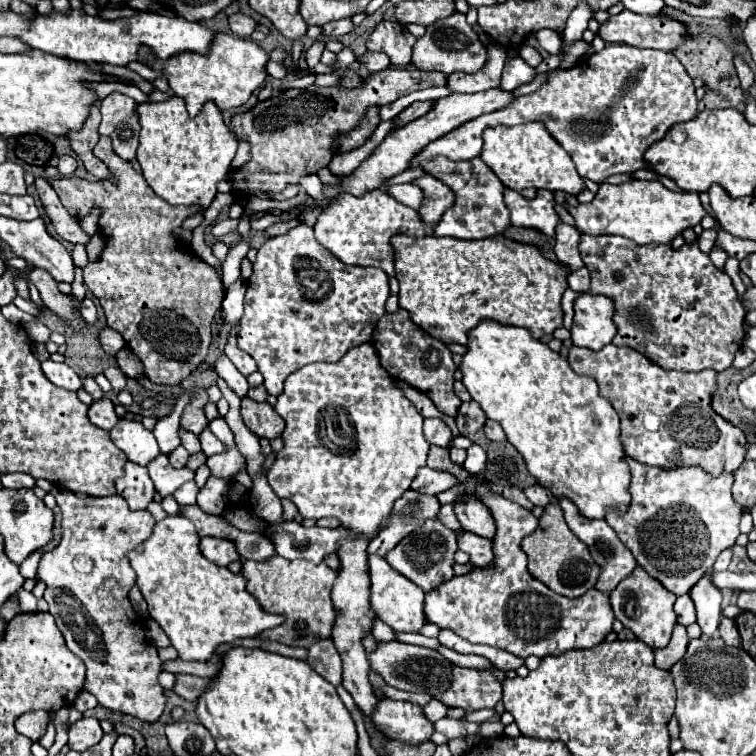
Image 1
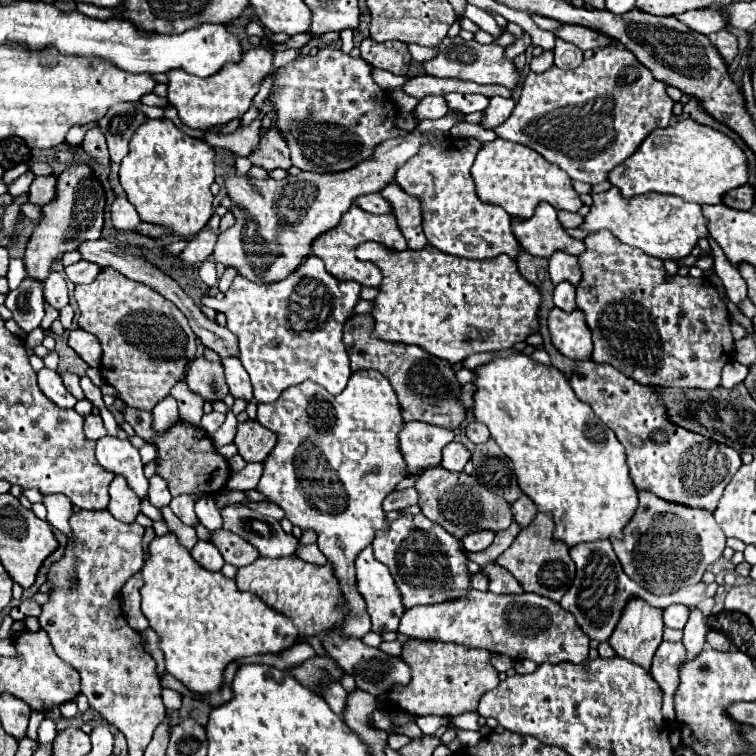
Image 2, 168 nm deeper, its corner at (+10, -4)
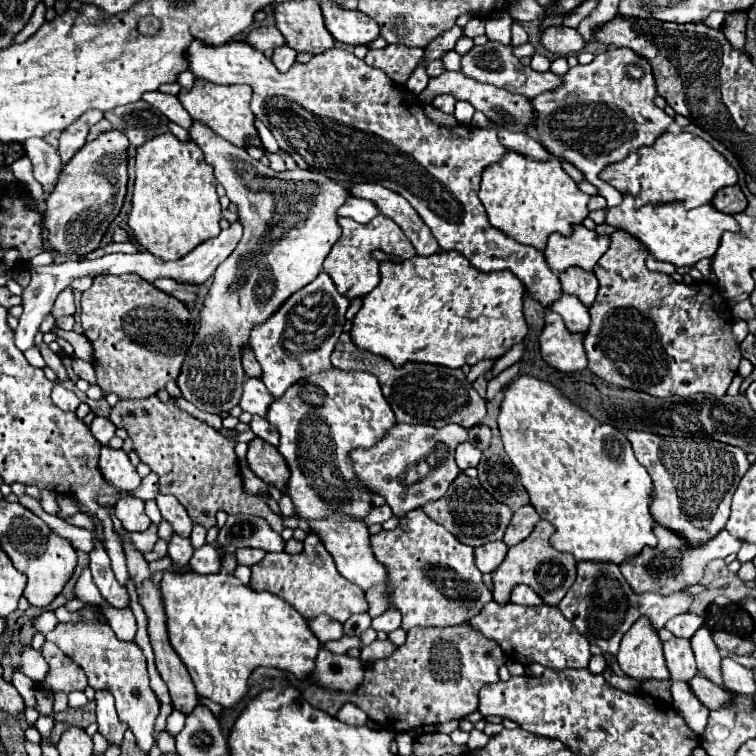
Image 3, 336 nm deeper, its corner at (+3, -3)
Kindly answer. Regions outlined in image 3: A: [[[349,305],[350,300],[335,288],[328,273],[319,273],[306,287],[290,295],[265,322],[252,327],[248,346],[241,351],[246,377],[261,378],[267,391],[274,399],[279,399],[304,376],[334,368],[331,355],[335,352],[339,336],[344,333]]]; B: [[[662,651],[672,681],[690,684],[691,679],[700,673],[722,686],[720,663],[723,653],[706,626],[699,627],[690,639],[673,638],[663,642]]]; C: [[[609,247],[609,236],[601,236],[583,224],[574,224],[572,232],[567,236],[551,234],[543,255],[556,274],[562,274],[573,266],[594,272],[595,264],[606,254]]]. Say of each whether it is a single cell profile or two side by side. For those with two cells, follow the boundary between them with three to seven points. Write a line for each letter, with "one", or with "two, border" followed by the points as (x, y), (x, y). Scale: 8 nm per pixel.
A: two, border (247, 346), (251, 349), (259, 364), (261, 370), (260, 377)
B: two, border (690, 639), (689, 644), (695, 659), (696, 669), (699, 672)
C: one

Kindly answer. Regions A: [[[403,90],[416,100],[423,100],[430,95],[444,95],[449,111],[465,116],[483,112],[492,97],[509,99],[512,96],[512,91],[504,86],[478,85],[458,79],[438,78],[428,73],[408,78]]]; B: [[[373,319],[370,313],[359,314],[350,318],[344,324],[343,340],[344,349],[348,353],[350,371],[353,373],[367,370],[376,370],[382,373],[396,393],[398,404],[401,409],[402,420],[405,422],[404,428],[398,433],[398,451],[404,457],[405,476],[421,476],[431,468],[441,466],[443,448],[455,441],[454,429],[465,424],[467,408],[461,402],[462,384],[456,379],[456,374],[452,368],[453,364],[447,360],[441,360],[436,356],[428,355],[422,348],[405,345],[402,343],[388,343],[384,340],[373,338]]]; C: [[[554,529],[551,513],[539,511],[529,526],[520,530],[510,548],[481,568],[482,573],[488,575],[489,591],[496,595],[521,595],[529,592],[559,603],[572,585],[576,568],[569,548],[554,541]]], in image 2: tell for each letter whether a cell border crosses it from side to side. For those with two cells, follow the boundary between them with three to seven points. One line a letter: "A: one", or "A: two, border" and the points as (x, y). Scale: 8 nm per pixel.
A: two, border (444, 95), (449, 92), (479, 93), (489, 98)
B: two, border (405, 423), (417, 420), (453, 430)
C: two, border (494, 561), (519, 583), (523, 591)

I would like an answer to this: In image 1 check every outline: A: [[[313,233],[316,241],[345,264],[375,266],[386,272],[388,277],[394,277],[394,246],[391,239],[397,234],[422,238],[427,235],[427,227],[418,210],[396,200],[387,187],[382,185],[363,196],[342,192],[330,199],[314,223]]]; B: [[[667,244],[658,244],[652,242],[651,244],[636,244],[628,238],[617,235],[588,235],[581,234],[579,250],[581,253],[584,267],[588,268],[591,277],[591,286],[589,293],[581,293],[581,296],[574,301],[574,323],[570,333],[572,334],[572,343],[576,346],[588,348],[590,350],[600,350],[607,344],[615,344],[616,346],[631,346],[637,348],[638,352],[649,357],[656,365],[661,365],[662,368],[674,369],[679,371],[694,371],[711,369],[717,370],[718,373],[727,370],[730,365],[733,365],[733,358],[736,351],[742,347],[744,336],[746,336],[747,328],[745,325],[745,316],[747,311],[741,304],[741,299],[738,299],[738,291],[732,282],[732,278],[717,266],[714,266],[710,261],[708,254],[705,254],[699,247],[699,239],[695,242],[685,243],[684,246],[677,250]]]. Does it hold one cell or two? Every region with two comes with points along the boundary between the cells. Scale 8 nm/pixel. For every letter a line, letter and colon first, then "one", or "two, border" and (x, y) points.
A: one
B: two, border (589, 293), (600, 293), (613, 301), (613, 321), (617, 331), (612, 342)

